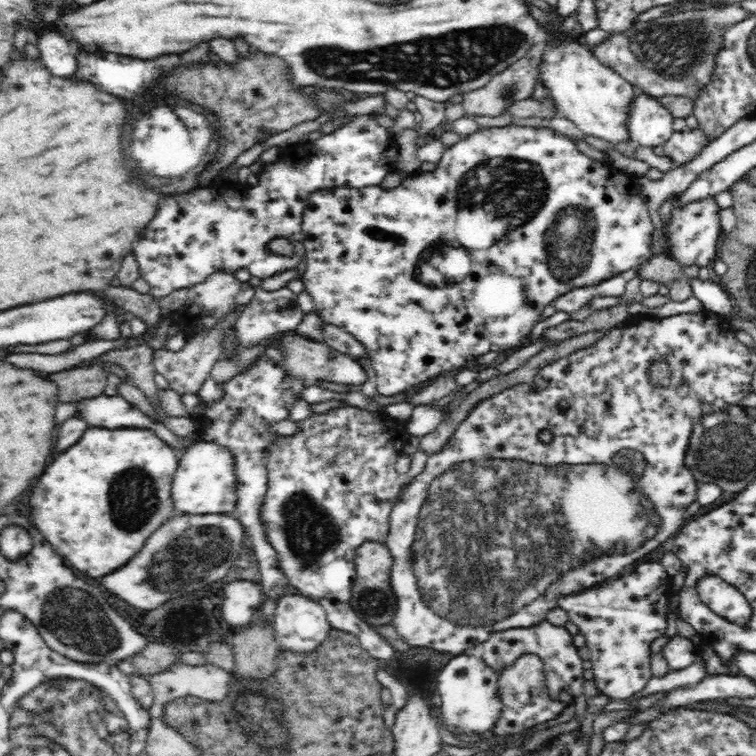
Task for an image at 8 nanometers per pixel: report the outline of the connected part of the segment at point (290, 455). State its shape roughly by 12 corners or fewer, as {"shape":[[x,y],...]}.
{"shape":[[342,403],[269,453],[266,535],[301,595],[372,658],[354,554],[403,485],[394,420]]}

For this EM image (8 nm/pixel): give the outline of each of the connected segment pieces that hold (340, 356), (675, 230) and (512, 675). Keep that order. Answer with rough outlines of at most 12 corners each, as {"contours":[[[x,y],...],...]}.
{"contours":[[[285,336],[288,370],[305,379],[363,385],[366,370],[326,343]],[[715,197],[673,208],[666,246],[682,266],[706,266],[720,248]],[[520,656],[496,671],[502,714],[495,735],[554,720],[542,659]]]}

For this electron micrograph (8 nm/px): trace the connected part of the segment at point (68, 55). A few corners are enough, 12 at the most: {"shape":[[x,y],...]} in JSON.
{"shape":[[61,31],[35,44],[42,64],[54,76],[77,72],[78,47]]}

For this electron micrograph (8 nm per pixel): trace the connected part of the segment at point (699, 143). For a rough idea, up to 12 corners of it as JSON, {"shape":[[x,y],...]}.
{"shape":[[700,128],[674,131],[664,155],[685,165],[708,146]]}

